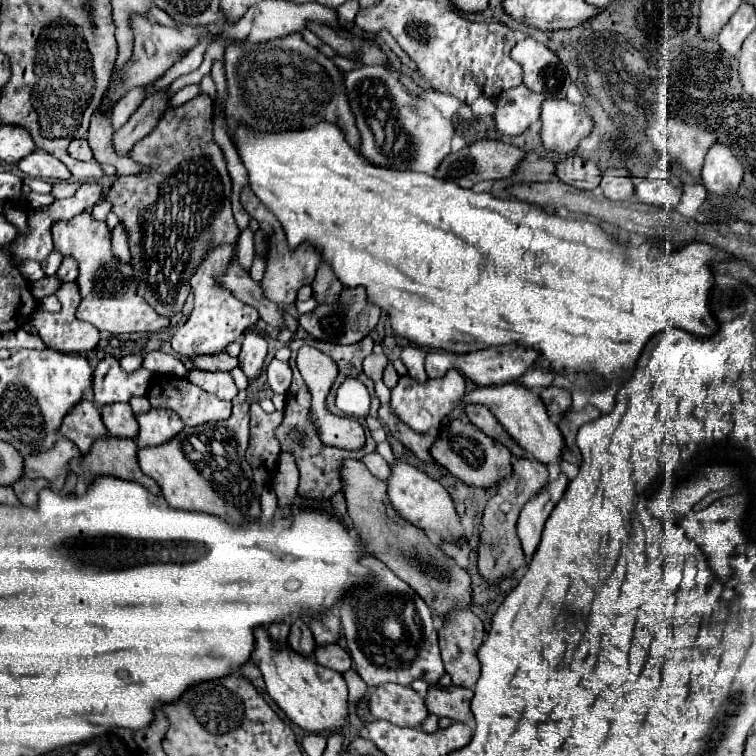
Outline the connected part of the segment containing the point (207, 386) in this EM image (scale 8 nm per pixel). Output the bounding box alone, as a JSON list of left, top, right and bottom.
[188,369,238,400]

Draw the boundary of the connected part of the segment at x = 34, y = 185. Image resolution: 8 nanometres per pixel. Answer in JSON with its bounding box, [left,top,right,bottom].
[23,178,52,194]

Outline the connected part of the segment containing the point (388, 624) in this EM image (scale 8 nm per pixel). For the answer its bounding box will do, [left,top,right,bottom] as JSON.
[338,558,444,688]

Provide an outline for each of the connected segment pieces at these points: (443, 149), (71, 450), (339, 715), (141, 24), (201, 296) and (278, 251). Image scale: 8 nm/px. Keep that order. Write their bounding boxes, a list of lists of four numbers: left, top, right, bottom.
[[344,64,456,174],[24,438,80,490],[252,628,348,734],[112,16,206,104],[172,244,258,358],[240,184,322,304]]

